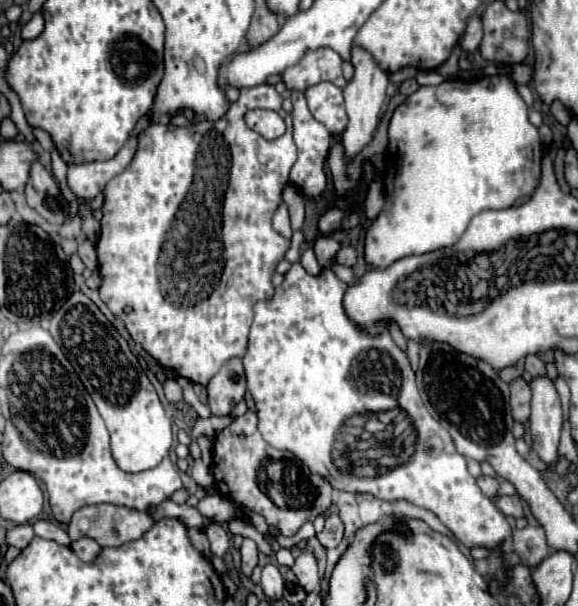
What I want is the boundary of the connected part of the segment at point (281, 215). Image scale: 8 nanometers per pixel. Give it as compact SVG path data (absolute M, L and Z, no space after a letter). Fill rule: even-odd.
M278 208L278 210L276 210L276 214L274 214L274 226L276 226L276 230L278 230L282 236L286 236L286 238L292 236L290 220L288 220L288 210L286 210L286 208Z

